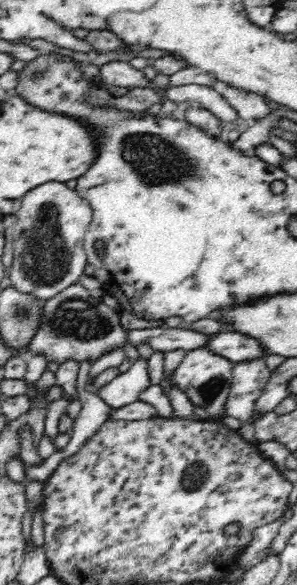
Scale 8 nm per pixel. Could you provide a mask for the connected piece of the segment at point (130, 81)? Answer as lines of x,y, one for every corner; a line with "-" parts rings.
109,61
99,66
100,83
103,86
148,87
157,92
153,80
146,80
140,70
130,67
124,61

